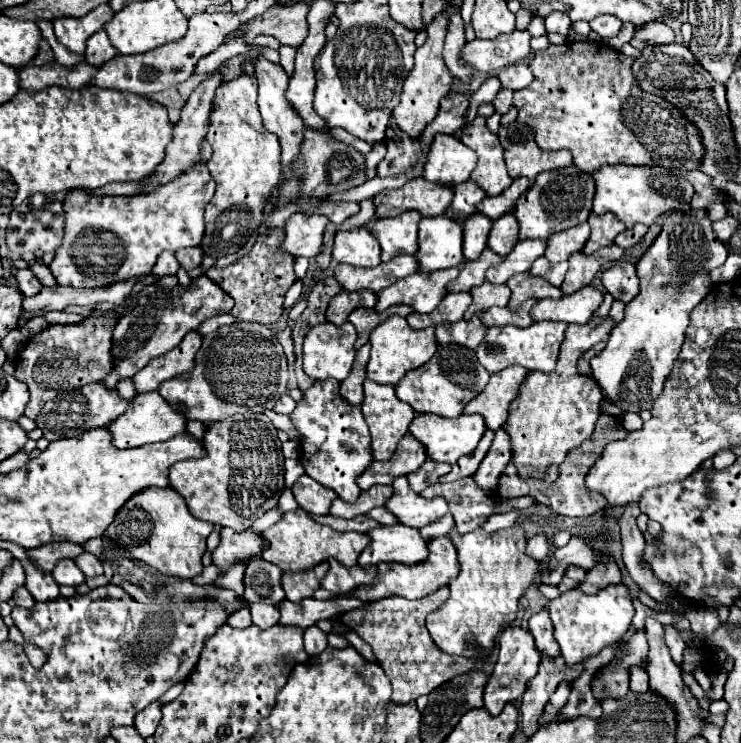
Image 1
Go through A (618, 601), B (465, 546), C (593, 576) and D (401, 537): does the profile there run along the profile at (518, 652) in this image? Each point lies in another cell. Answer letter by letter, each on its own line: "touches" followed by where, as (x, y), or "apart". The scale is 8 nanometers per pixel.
A: apart
B: touches (501, 631)
C: apart
D: apart

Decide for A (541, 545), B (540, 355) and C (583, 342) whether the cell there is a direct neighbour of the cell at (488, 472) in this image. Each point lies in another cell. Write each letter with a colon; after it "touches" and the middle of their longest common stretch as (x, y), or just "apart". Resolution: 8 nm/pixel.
A: apart
B: apart
C: touches (509, 442)

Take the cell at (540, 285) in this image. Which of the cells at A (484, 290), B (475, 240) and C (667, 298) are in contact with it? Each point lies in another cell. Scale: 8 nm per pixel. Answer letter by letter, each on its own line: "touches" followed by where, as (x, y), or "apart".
A: touches (510, 293)
B: apart
C: apart

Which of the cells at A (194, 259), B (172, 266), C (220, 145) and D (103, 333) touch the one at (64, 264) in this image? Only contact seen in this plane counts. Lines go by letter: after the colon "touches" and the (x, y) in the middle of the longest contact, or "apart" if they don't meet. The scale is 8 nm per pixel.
A: touches (187, 247)
B: touches (158, 258)
C: touches (209, 201)
D: apart

